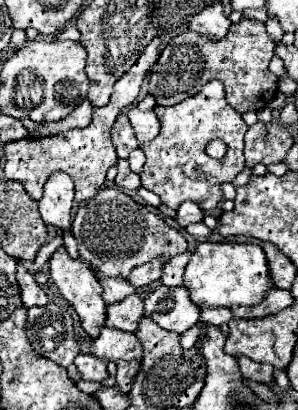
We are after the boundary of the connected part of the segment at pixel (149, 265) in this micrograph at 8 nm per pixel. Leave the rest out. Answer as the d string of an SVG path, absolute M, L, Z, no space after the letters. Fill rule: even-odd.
M152 260L152 262L146 262L146 264L140 264L132 270L132 274L128 276L128 280L132 280L132 284L136 288L142 288L154 280L160 280L160 272L164 268L164 260Z

